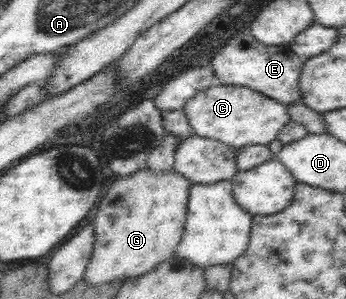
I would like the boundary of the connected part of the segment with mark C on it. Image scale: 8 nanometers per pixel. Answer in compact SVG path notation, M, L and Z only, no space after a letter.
M218 85L202 90L183 106L195 136L210 138L234 148L268 145L290 122L287 106L245 86Z

